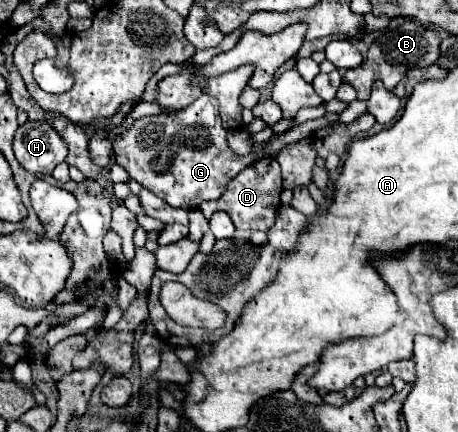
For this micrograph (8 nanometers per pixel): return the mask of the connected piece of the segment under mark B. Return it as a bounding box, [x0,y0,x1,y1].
[344,20,440,100]

